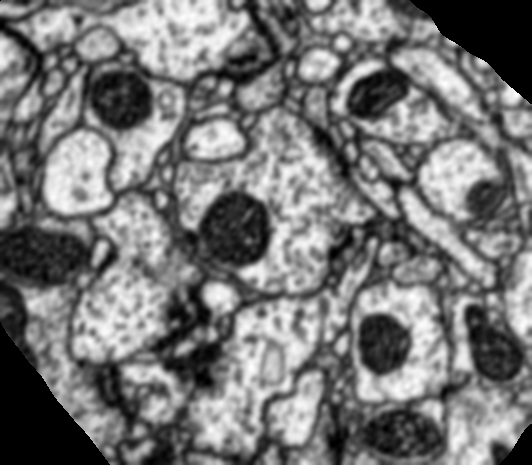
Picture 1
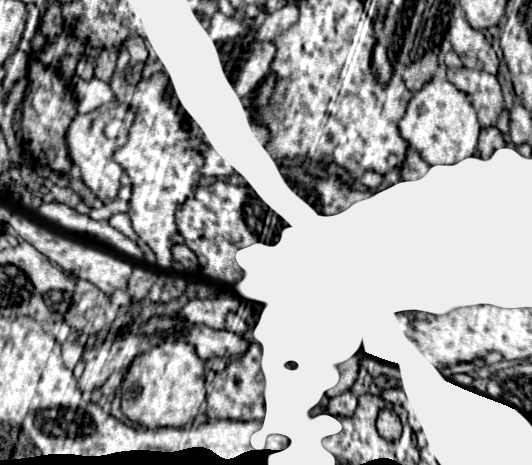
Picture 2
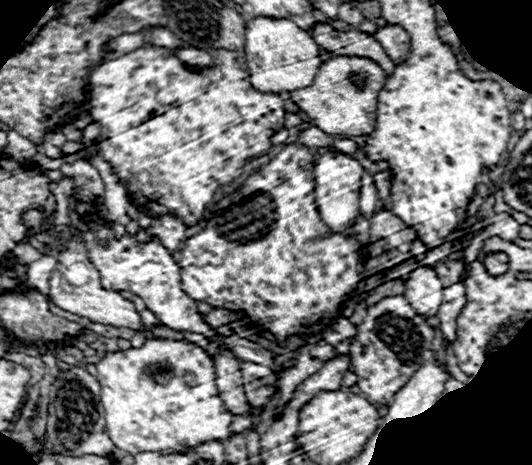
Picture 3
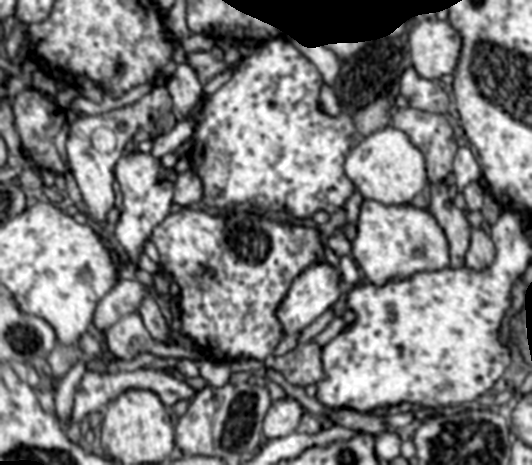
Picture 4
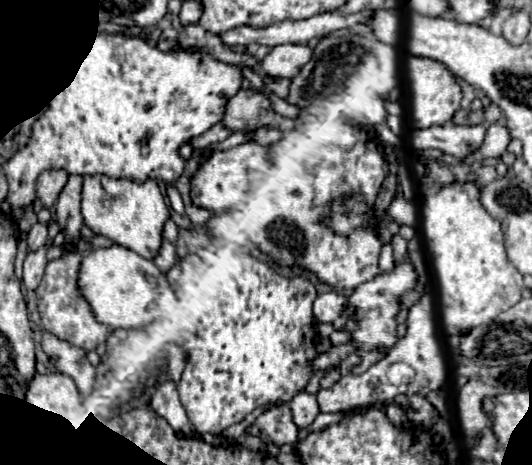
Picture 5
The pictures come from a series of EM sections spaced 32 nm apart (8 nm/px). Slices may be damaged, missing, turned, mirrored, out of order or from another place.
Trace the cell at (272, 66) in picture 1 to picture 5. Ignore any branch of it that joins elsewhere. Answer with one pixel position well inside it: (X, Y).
(244, 112)

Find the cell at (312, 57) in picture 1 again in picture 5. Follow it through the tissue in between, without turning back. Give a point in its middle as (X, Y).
(282, 61)

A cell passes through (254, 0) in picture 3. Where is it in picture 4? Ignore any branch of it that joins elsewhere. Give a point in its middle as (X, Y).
(429, 132)

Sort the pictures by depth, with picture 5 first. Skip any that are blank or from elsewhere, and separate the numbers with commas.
5, 4, 3, 2, 1

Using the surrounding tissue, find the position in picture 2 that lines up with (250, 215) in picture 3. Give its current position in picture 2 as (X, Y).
(275, 220)

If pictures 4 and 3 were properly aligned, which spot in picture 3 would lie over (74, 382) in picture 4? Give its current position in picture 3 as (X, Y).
(257, 455)

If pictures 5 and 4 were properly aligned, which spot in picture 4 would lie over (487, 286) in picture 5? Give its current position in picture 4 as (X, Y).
(12, 255)

